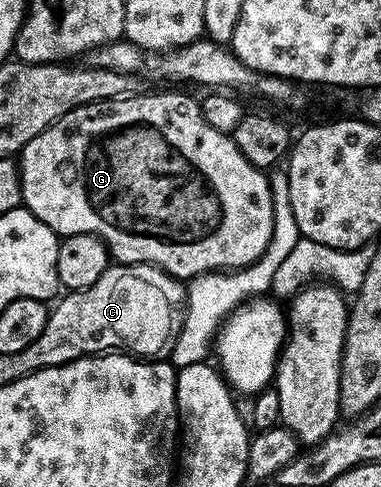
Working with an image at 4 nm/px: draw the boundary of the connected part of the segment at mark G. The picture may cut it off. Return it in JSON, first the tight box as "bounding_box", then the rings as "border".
{"bounding_box":[18,91,274,281],"border":[[[156,91],[153,95],[141,93],[128,95],[124,99],[98,101],[85,107],[74,109],[63,115],[56,123],[52,123],[34,141],[30,141],[20,151],[18,166],[20,168],[20,188],[22,203],[38,221],[42,221],[57,236],[90,233],[108,244],[109,256],[117,263],[149,263],[161,267],[168,275],[181,281],[193,279],[196,275],[220,273],[225,269],[248,267],[262,257],[266,245],[274,231],[274,201],[272,200],[272,184],[269,176],[261,168],[250,165],[246,157],[242,157],[242,149],[234,145],[231,135],[218,133],[218,129],[210,129],[206,117],[202,117],[199,102],[180,91]]]}

